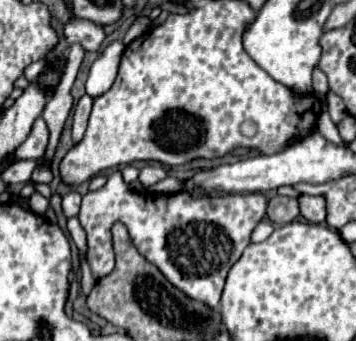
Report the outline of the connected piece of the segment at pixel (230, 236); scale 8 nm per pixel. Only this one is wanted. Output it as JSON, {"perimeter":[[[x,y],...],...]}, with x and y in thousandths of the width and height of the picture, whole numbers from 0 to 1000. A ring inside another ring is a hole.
{"perimeter":[[[323,504],[284,557],[233,575],[222,651],[244,680],[244,768],[272,821],[306,809],[323,786],[312,663],[346,651],[396,751],[435,774],[486,839],[537,874],[610,903],[638,798],[660,762],[671,762],[694,716],[705,716],[705,680],[744,633],[744,616],[750,581],[733,563],[632,575],[576,569],[553,581],[531,563],[419,569],[362,551],[340,510]]]}

